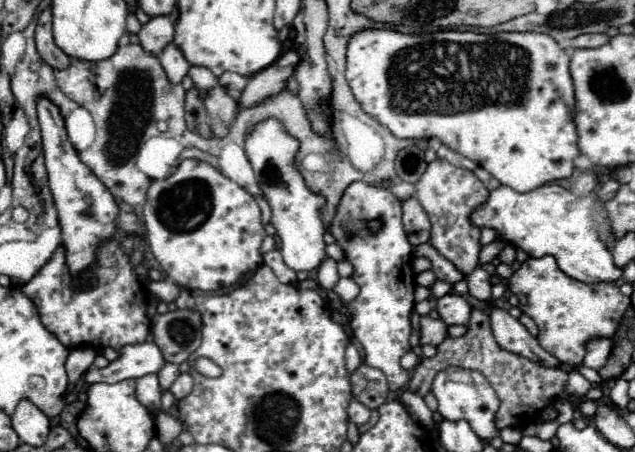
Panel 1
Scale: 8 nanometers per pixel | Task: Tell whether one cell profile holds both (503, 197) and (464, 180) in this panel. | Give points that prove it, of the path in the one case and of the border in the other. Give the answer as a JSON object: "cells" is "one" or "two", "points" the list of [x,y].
{"cells":"two","points":[[481,229],[479,226],[472,224],[471,215],[474,213],[474,210],[486,204],[491,191]]}

